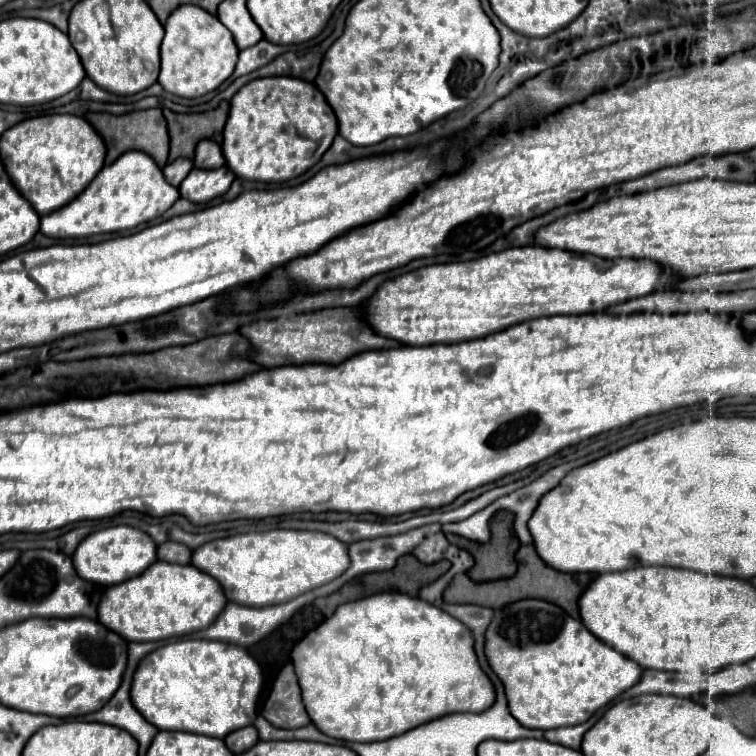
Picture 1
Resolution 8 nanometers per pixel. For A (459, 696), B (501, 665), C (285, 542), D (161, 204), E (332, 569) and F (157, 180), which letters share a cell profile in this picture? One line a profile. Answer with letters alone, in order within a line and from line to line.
A
B
C E
D F

